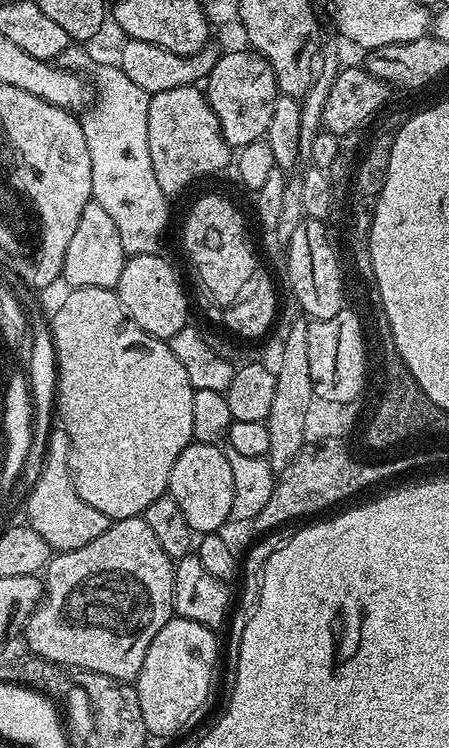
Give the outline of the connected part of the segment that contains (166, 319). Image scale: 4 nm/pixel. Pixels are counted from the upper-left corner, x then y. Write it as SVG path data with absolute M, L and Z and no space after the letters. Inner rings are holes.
M155 252L128 256L122 266L122 278L114 289L126 314L146 334L167 342L182 329L189 327L188 296L176 268L163 254Z

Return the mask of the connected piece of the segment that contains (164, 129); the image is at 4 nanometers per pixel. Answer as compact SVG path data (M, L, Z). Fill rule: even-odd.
M178 86L178 90L151 93L147 129L155 177L167 194L182 191L199 176L220 172L227 164L229 167L228 143L222 138L218 118L210 106L207 95L199 87Z

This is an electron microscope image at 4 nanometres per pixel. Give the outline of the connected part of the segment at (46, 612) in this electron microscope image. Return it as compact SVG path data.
M143 515L111 521L108 529L102 534L98 534L98 538L94 538L94 542L86 542L86 546L78 546L78 550L56 552L48 561L47 569L42 576L43 596L40 604L29 615L22 627L22 634L28 639L27 651L31 655L48 660L55 666L65 664L68 668L85 668L88 674L108 675L112 680L135 681L136 676L142 670L142 658L146 658L146 650L150 650L150 642L154 642L154 634L158 634L158 630L162 630L162 626L166 626L166 622L173 619L172 591L174 590L175 573L176 569L172 557L166 554L166 550L162 550L157 536L150 531L150 526L146 526Z

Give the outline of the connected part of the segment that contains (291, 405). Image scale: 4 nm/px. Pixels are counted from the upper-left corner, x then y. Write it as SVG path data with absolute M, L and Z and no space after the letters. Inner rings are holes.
M302 322L292 325L284 338L280 362L276 365L273 405L270 406L270 414L265 420L270 433L267 459L276 474L284 472L304 447L305 417L314 398L313 380L310 378L308 324Z

